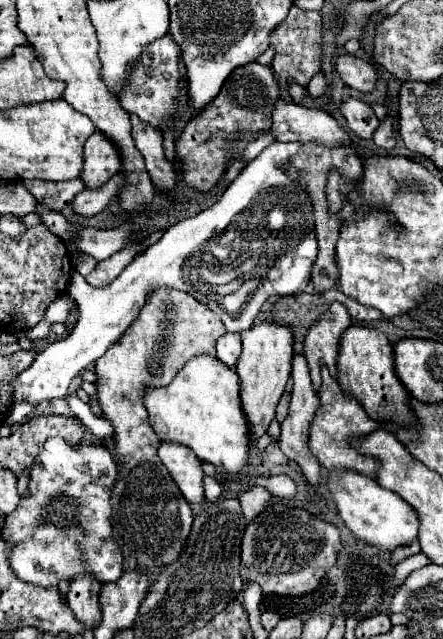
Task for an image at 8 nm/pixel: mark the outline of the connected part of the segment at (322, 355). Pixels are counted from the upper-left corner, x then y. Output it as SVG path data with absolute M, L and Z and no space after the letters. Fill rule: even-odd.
M333 302L329 310L321 316L321 320L311 326L309 334L305 336L305 358L311 370L311 380L315 392L321 388L321 362L327 364L333 378L339 376L337 356L339 356L339 342L343 332L351 326L351 316L341 302Z

